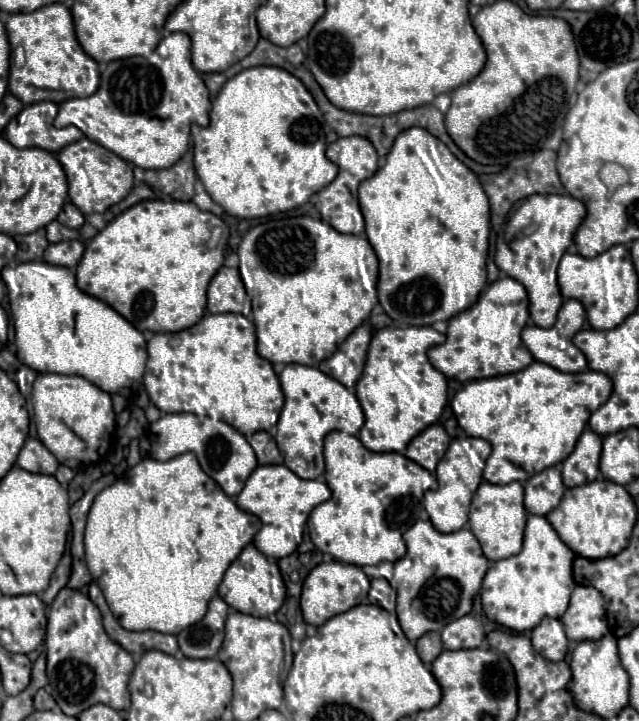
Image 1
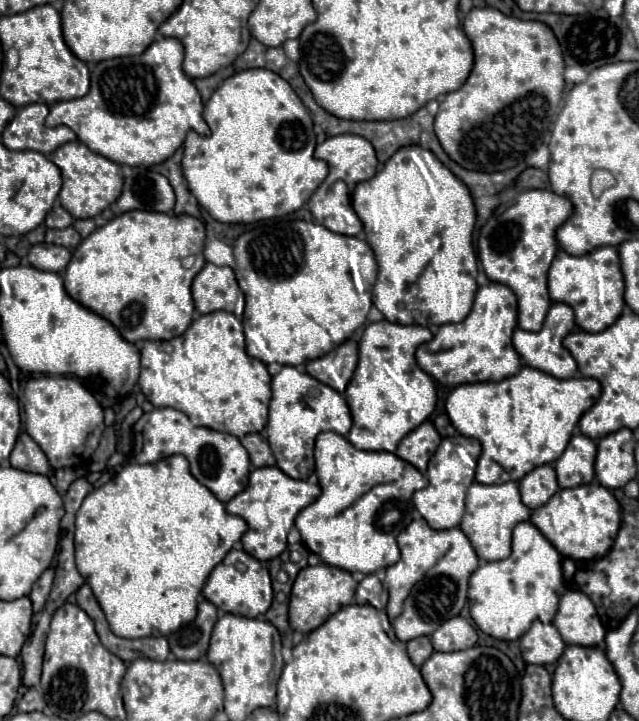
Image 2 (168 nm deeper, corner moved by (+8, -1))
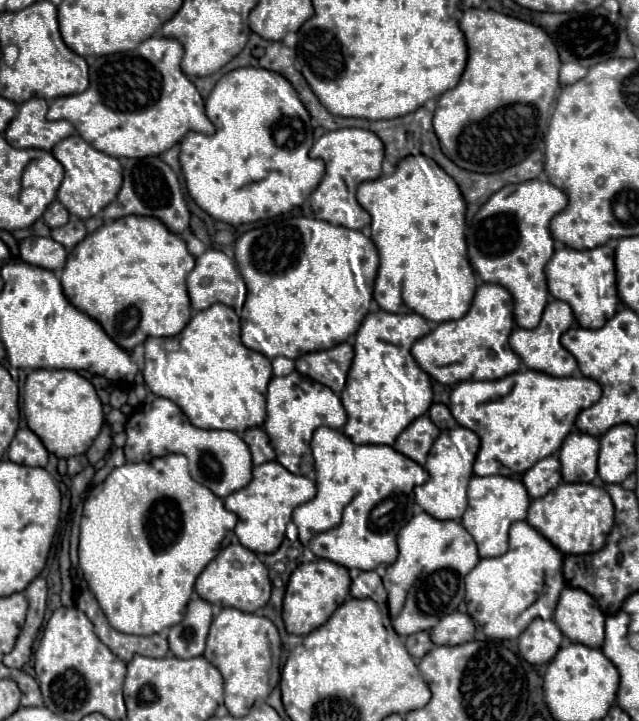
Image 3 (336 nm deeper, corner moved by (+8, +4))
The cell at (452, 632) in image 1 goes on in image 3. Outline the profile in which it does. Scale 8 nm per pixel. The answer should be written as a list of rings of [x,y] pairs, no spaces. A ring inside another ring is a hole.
[[[454,611],[430,631],[430,637],[434,645],[462,645],[466,641],[472,641],[474,633],[474,621],[466,613]]]

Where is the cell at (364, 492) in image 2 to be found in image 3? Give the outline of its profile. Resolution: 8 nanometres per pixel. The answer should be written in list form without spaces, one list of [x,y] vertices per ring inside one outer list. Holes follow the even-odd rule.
[[[318,427],[310,443],[318,493],[312,501],[300,505],[292,513],[292,521],[298,527],[300,543],[320,557],[344,565],[346,569],[370,571],[378,565],[390,565],[398,557],[396,535],[412,519],[414,509],[414,487],[428,479],[428,473],[410,457],[398,453],[388,445],[356,445],[340,431],[330,427]]]

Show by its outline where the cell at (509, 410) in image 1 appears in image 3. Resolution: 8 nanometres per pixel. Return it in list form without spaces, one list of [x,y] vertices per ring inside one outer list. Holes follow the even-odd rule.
[[[526,369],[496,381],[458,383],[450,393],[450,411],[462,427],[472,429],[480,437],[480,451],[476,455],[474,473],[480,477],[486,477],[486,475],[514,477],[514,475],[522,475],[540,459],[554,455],[560,449],[566,435],[572,431],[578,413],[594,405],[594,401],[598,401],[600,395],[602,395],[602,389],[598,381],[590,377],[552,377],[534,369]]]

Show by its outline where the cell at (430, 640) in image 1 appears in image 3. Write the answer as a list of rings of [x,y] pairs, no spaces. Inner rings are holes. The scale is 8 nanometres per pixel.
[[[420,631],[420,633],[414,633],[406,639],[406,649],[408,653],[412,655],[414,661],[420,661],[430,649],[432,649],[432,639],[426,631]]]

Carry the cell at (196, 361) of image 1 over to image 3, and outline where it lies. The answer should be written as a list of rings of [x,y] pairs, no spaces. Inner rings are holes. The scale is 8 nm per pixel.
[[[216,303],[210,309],[198,311],[184,331],[176,337],[148,337],[144,341],[144,381],[158,397],[174,401],[200,429],[230,429],[244,433],[250,427],[260,427],[266,417],[266,385],[272,377],[270,359],[262,353],[250,351],[240,341],[240,319],[234,309]]]

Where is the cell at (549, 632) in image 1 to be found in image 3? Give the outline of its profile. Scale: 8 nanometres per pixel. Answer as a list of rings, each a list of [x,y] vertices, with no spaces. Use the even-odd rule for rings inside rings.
[[[534,619],[526,627],[526,631],[518,637],[520,655],[532,665],[542,665],[552,661],[560,645],[562,645],[560,629],[556,627],[554,621],[544,621],[544,619]]]

